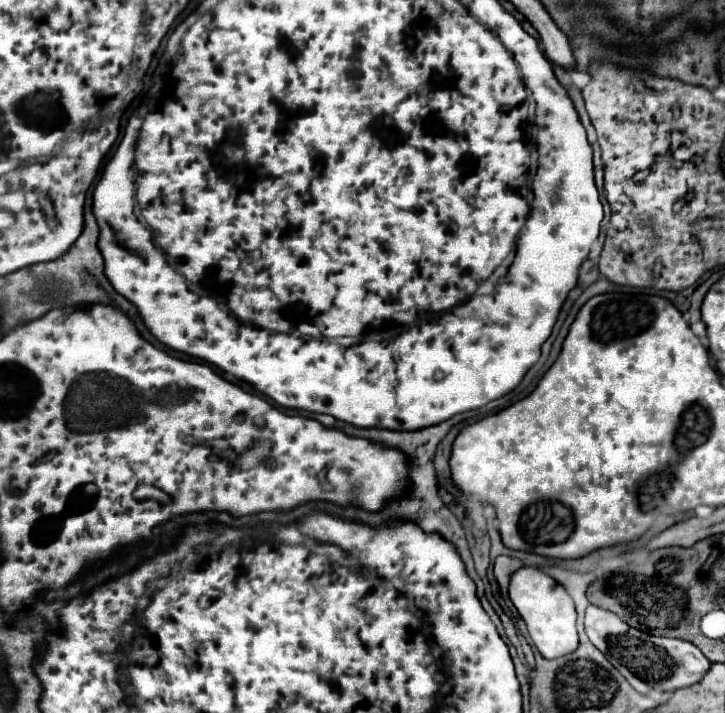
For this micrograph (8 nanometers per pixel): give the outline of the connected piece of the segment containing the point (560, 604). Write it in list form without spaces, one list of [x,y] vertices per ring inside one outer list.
[[[520,568],[518,572],[514,572],[510,580],[510,600],[526,622],[530,638],[544,658],[560,658],[572,654],[578,648],[574,602],[564,586],[552,580],[548,574],[538,568]]]

